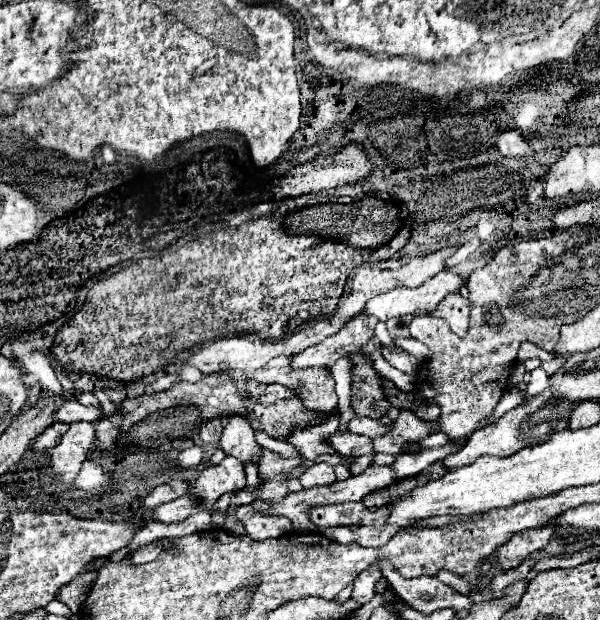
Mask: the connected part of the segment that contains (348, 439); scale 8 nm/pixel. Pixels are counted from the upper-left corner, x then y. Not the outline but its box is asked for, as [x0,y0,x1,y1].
[326,431,372,457]

